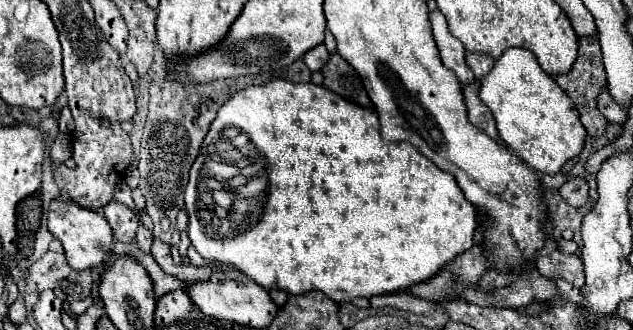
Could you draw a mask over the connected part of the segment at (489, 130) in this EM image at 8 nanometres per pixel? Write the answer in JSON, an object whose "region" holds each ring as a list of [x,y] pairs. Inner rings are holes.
{"region":[[[478,81],[470,87],[464,89],[464,97],[466,97],[466,109],[468,109],[468,119],[474,127],[478,127],[480,131],[484,131],[490,139],[494,139],[496,143],[502,143],[504,141],[500,139],[498,131],[496,131],[496,123],[494,123],[494,117],[490,115],[488,107],[482,105],[482,101],[478,99]]]}

